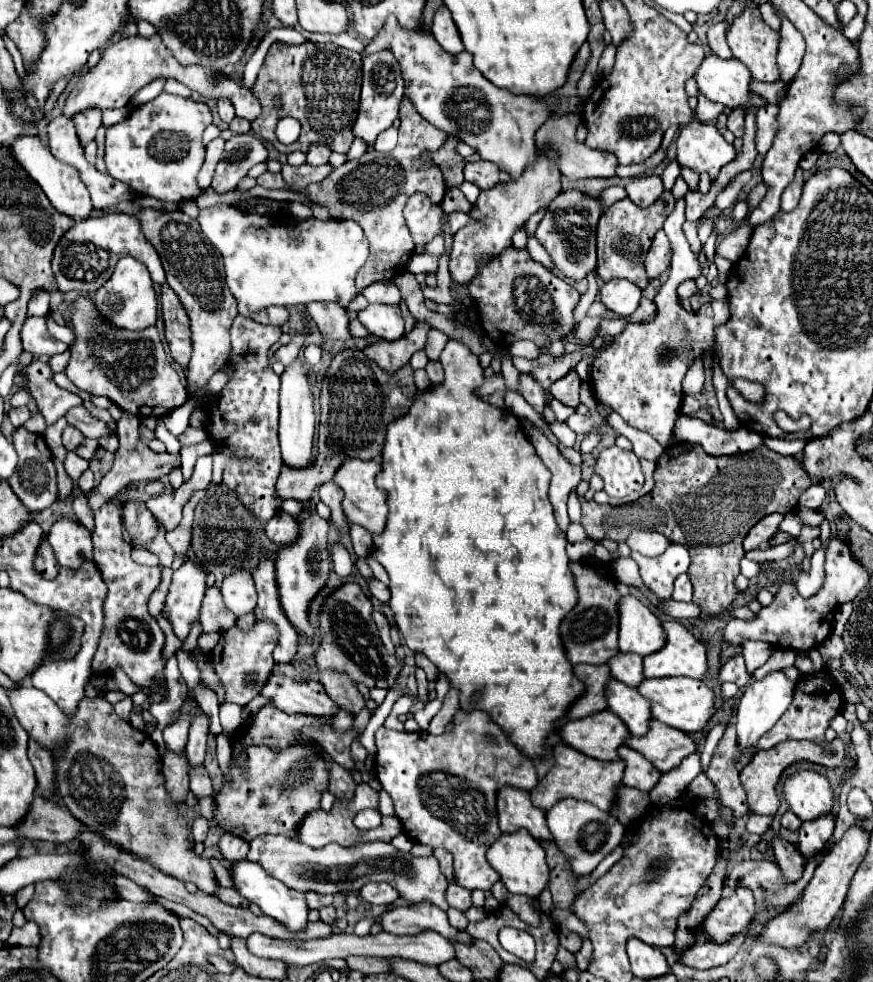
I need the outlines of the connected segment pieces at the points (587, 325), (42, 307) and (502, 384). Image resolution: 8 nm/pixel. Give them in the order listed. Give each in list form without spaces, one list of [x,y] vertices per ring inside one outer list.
[[[608,311],[602,317],[591,318],[586,316],[577,326],[574,337],[578,343],[589,343],[594,336],[594,332],[599,323],[605,319],[616,319],[618,315]]]
[[[36,289],[28,301],[28,317],[30,315],[46,315],[50,305],[50,293],[46,289]]]
[[[494,373],[492,377],[488,377],[478,391],[484,401],[496,403],[496,407],[504,407],[504,393],[508,391],[508,387],[502,373]]]

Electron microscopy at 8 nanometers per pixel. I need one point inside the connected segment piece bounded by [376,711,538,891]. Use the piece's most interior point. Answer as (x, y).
(433, 781)

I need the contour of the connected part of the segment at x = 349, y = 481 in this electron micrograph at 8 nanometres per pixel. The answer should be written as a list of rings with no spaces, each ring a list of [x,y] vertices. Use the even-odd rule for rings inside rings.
[[[348,459],[348,461],[342,463],[340,469],[336,469],[336,475],[334,475],[334,481],[344,491],[342,509],[344,509],[346,519],[350,523],[358,523],[358,525],[366,527],[370,533],[380,533],[384,529],[386,515],[388,515],[386,495],[374,483],[374,477],[376,477],[378,471],[380,471],[380,463],[376,463],[376,461],[364,461],[364,459],[352,459],[350,461]]]

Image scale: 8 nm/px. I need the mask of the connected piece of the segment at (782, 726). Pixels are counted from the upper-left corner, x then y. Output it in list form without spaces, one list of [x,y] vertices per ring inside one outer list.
[[[816,649],[810,651],[810,657],[812,657],[816,669],[814,669],[810,675],[806,675],[806,679],[802,679],[802,681],[798,683],[790,707],[788,707],[786,713],[778,719],[778,723],[776,723],[768,733],[762,735],[762,739],[758,741],[756,749],[760,749],[760,747],[762,747],[762,749],[770,749],[770,747],[774,747],[776,743],[786,741],[786,739],[798,739],[798,741],[808,739],[808,741],[822,743],[822,745],[826,743],[826,741],[824,741],[824,731],[826,731],[830,719],[832,719],[836,713],[842,711],[842,703],[844,703],[844,701],[842,701],[842,697],[840,697],[838,687],[836,687],[832,681],[828,681],[828,675],[826,675],[826,673],[822,673],[822,671],[826,671],[826,669],[824,669],[824,665],[822,665],[820,655],[818,655]]]

